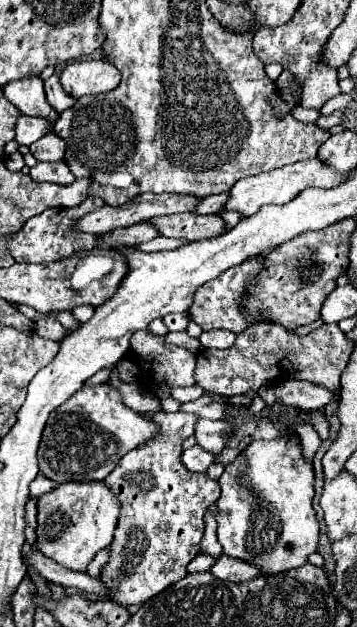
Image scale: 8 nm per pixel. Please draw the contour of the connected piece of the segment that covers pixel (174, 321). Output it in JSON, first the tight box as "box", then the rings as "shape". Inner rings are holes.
{"box":[162,313,190,332],"shape":[[[174,313],[174,315],[166,315],[162,321],[170,332],[186,331],[186,325],[190,323],[190,317],[186,313]]]}

